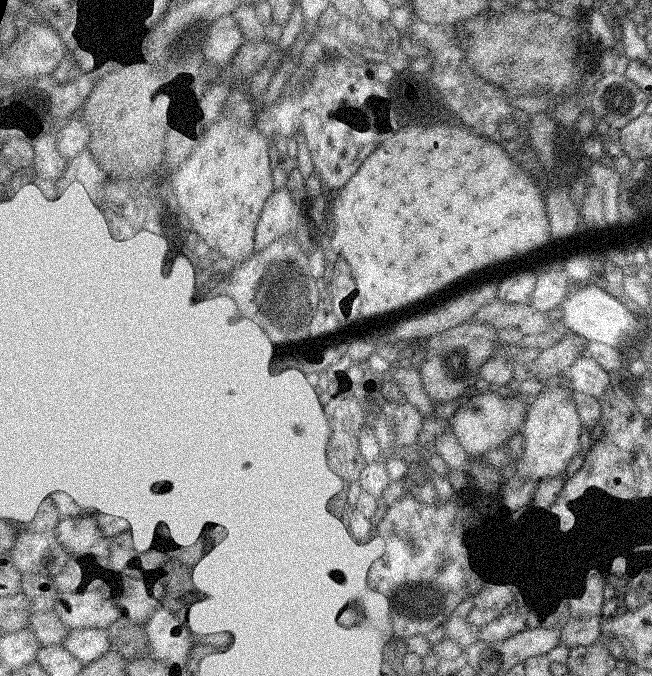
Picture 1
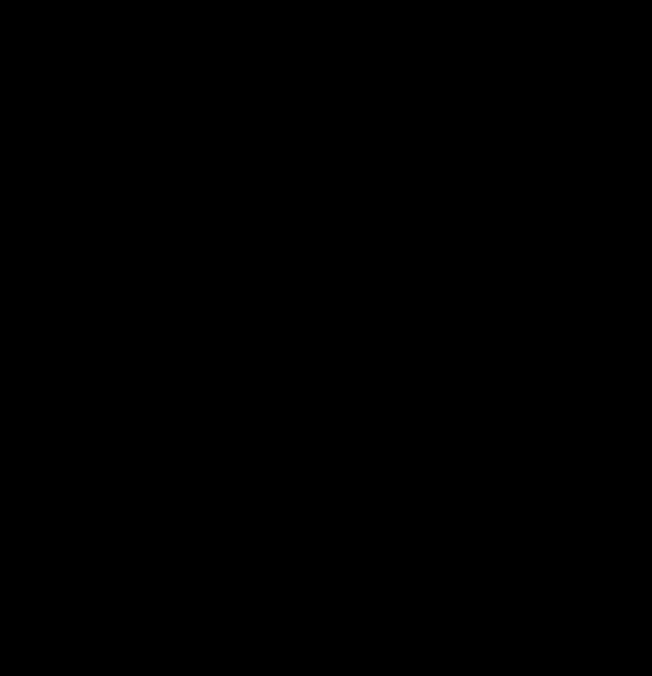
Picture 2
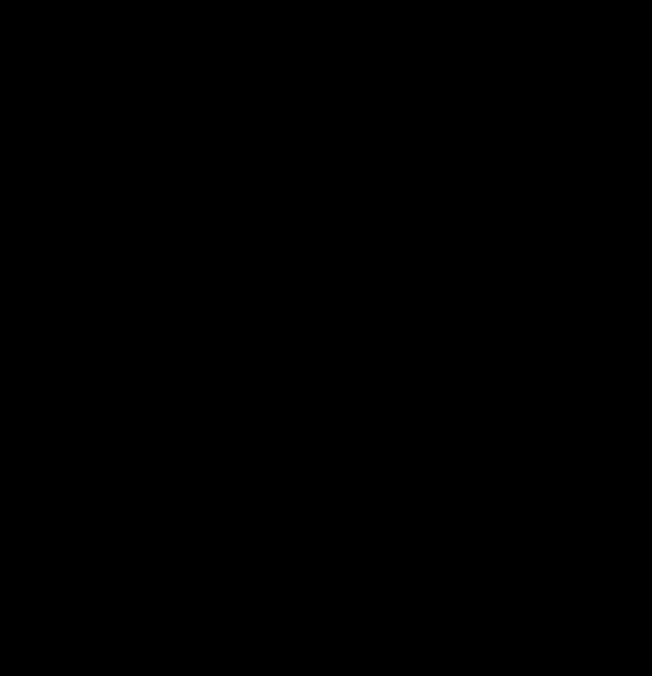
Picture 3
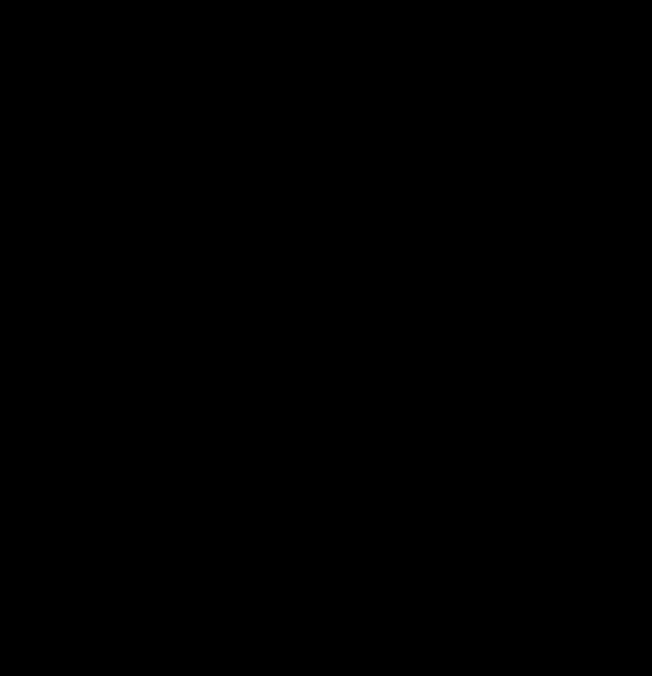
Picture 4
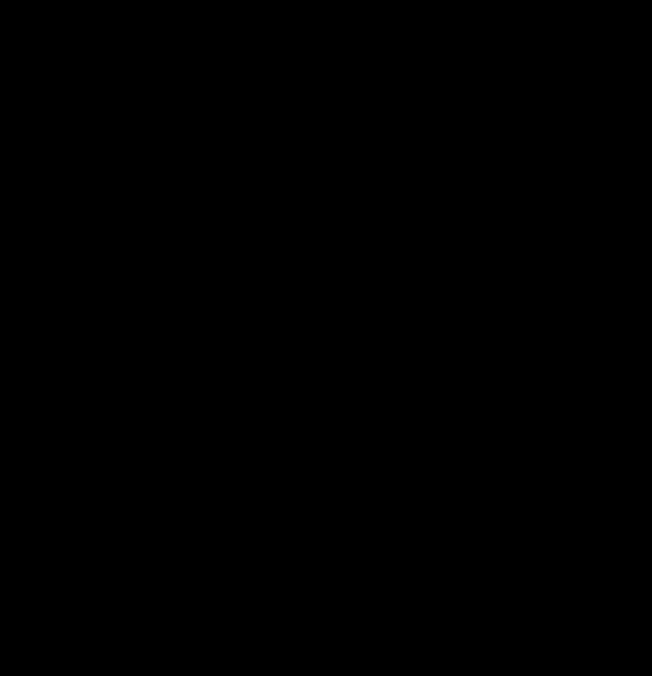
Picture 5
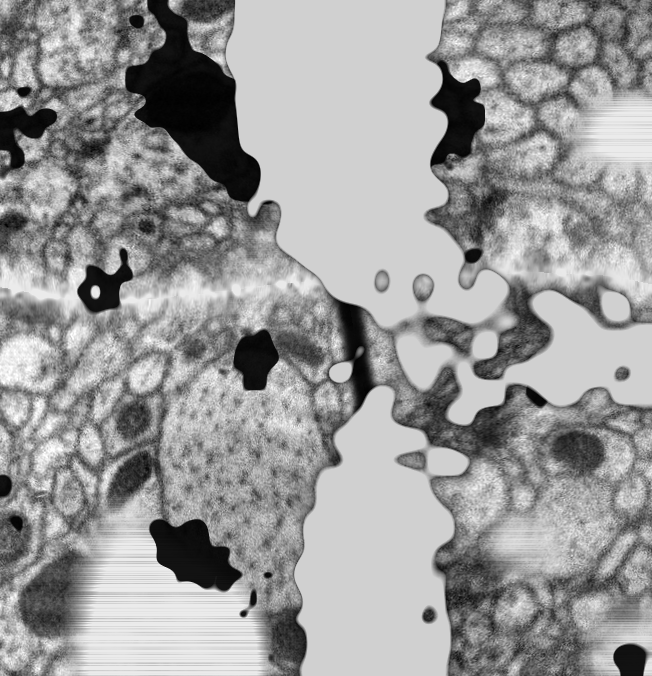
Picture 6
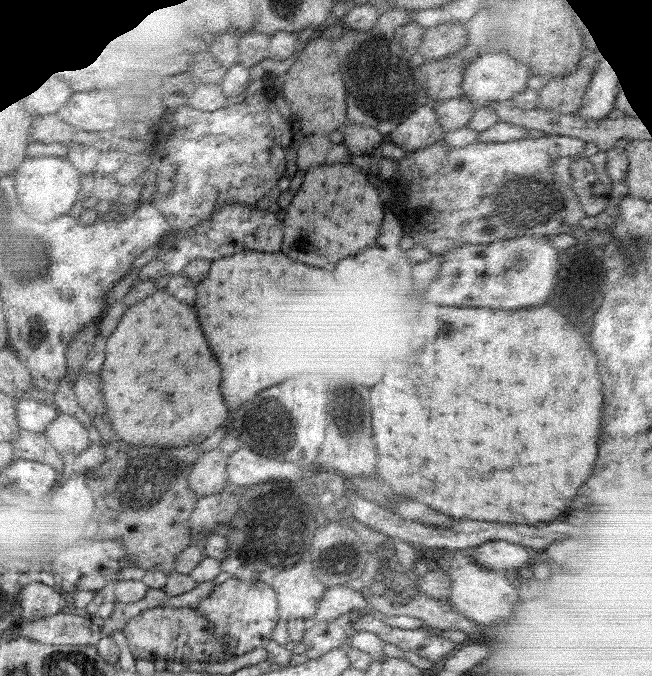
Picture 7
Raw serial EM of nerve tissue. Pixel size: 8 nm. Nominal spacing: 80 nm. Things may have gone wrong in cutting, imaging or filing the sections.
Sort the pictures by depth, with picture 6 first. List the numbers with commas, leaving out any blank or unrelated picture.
6, 1, 7

